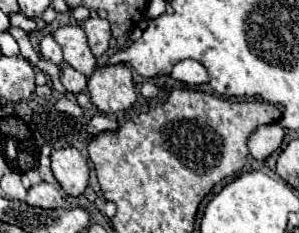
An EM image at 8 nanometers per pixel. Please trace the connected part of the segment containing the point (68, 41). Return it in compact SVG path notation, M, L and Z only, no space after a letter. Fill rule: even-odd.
M67 25L67 27L59 27L53 33L53 39L61 45L63 57L69 65L79 73L83 73L85 77L91 77L91 73L97 67L97 59L89 49L85 31L79 25Z

